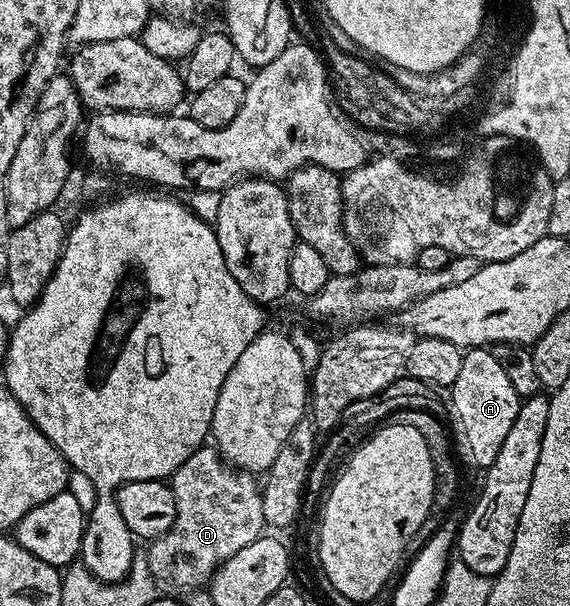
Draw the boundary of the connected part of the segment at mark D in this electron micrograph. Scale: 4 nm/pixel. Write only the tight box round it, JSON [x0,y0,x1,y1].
[146,447,266,590]

